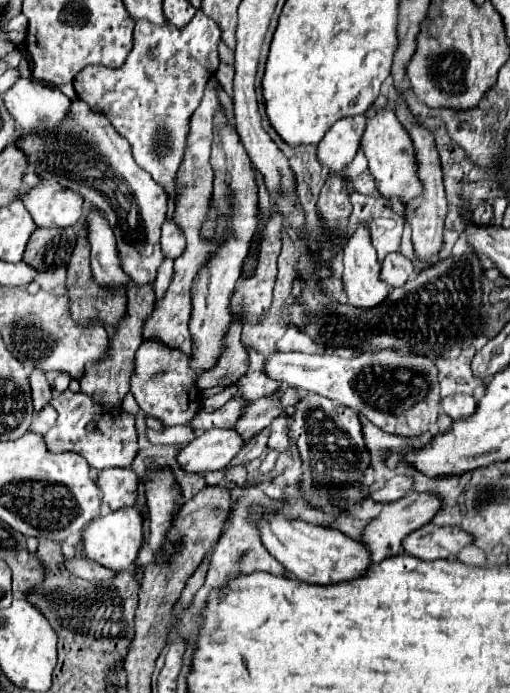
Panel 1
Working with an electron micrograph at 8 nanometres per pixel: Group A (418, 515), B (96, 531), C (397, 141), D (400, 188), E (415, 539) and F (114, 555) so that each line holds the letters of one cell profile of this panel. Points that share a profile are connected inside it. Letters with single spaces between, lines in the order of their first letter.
A
B F
C D
E

